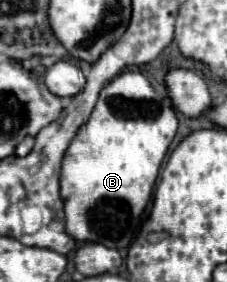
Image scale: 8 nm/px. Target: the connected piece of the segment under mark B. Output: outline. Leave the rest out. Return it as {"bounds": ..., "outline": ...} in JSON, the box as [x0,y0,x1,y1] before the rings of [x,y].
{"bounds":[60,71,178,249],"outline":[[[124,71],[108,81],[90,119],[78,129],[62,159],[60,195],[66,213],[66,233],[82,243],[98,241],[112,249],[128,247],[152,197],[160,163],[176,129],[178,119],[170,99],[160,97],[146,75]]]}

